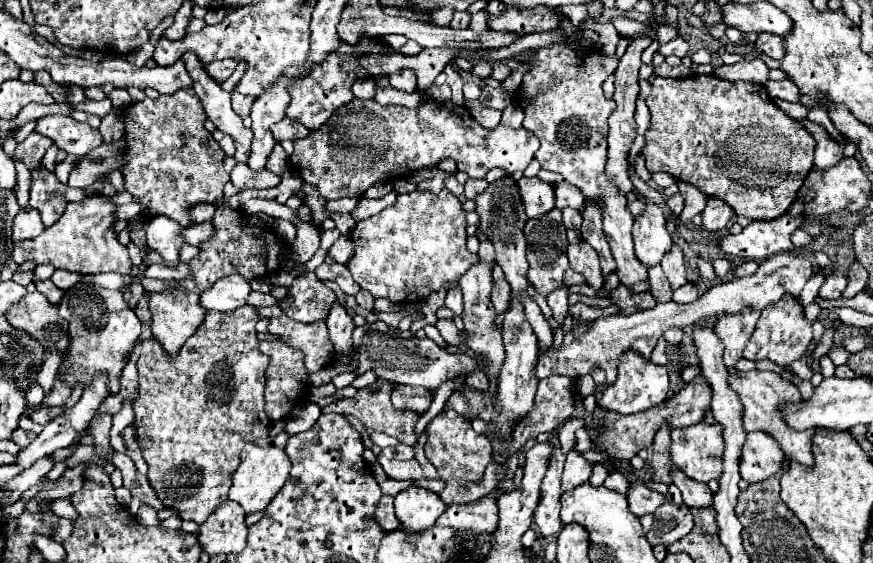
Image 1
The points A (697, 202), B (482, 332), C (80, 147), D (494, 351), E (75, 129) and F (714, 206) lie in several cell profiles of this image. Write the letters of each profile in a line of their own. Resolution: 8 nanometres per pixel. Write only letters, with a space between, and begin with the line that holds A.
A
B D
C E
F

